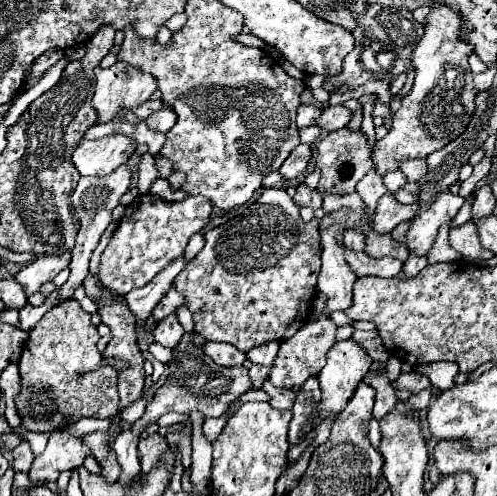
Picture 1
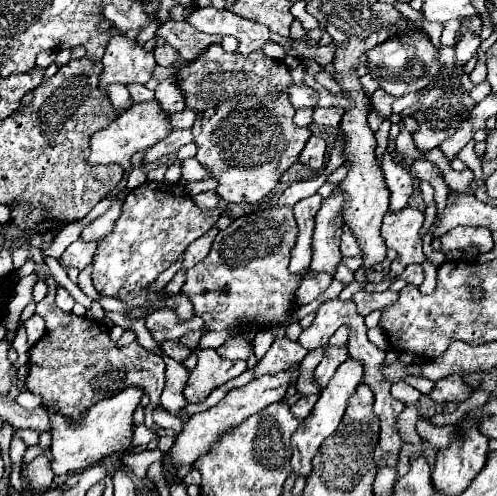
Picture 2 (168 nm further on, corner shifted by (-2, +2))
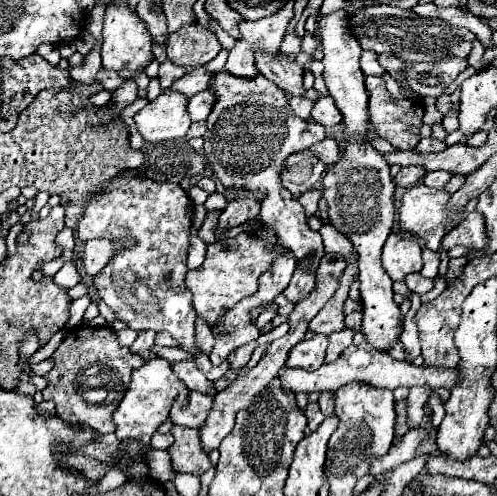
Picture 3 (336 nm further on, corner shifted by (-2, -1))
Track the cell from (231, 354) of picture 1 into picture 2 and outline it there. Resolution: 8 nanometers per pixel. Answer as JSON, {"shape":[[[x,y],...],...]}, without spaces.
{"shape":[[[203,349],[197,353],[197,367],[189,373],[189,381],[185,385],[183,395],[189,403],[199,403],[215,387],[241,375],[245,369],[245,361],[227,361],[215,349]]]}

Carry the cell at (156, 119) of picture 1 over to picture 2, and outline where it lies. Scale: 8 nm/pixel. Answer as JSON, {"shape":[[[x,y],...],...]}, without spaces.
{"shape":[[[165,79],[157,85],[155,89],[155,101],[159,103],[159,107],[167,113],[167,115],[173,115],[173,113],[179,113],[185,109],[185,99],[183,99],[183,93],[179,91],[177,83],[173,79]]]}

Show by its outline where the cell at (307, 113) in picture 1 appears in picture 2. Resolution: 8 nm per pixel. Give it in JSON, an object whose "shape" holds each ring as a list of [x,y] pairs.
{"shape":[[[295,85],[289,89],[289,97],[291,97],[291,105],[295,109],[305,109],[305,107],[311,107],[315,109],[317,107],[317,91],[313,91],[311,87],[305,87],[305,85]]]}

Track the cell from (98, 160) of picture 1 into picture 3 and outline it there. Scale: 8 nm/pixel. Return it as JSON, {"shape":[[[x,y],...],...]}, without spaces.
{"shape":[[[163,90],[153,102],[149,102],[137,116],[137,130],[145,136],[145,142],[163,142],[183,138],[191,126],[187,116],[189,98],[175,90]]]}

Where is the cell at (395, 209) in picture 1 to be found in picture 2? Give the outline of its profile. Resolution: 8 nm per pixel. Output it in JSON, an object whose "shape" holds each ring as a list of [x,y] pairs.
{"shape":[[[389,153],[383,155],[381,169],[383,169],[383,175],[385,175],[387,189],[391,193],[389,195],[389,211],[397,213],[397,211],[405,209],[407,203],[409,203],[409,197],[413,193],[413,177],[405,167],[395,163]]]}

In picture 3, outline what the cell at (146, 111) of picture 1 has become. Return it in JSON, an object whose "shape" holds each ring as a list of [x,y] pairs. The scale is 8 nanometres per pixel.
{"shape":[[[101,68],[95,74],[95,80],[101,82],[103,88],[107,88],[107,90],[117,90],[125,82],[125,78],[121,78],[117,72],[111,72],[111,70],[105,70],[105,68]]]}

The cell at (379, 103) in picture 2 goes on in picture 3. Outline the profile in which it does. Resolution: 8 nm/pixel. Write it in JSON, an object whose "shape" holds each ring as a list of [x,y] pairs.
{"shape":[[[367,76],[365,88],[369,94],[369,122],[373,124],[375,134],[385,138],[387,142],[391,142],[391,146],[395,146],[399,150],[413,150],[419,144],[421,136],[411,132],[411,126],[423,124],[423,114],[425,114],[423,102],[421,100],[409,100],[409,98],[393,98],[387,92],[381,76]]]}

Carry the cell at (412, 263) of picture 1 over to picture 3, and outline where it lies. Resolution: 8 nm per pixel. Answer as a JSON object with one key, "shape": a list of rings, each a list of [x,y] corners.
{"shape":[[[409,274],[409,276],[405,278],[405,284],[407,284],[407,288],[409,288],[411,292],[415,292],[415,294],[425,294],[425,292],[433,290],[433,280],[423,278],[421,274]]]}

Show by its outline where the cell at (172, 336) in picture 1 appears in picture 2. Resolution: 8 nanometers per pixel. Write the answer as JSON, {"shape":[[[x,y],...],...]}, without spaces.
{"shape":[[[163,341],[163,343],[161,343],[161,349],[163,349],[169,357],[173,357],[175,361],[183,361],[183,359],[189,355],[189,349],[187,349],[181,341]]]}

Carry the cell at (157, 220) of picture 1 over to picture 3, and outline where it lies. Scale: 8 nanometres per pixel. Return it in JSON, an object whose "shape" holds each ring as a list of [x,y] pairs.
{"shape":[[[131,172],[117,176],[107,182],[87,204],[83,218],[77,224],[77,236],[83,240],[89,238],[123,238],[133,236],[137,240],[135,248],[119,252],[111,264],[107,264],[97,276],[93,276],[93,286],[97,290],[97,298],[103,300],[117,316],[117,320],[127,322],[131,330],[155,330],[169,332],[181,350],[189,354],[195,366],[207,376],[207,380],[217,382],[229,370],[229,362],[223,360],[217,368],[213,368],[209,356],[195,346],[195,310],[191,304],[191,294],[183,288],[187,274],[187,248],[189,248],[189,228],[193,218],[193,202],[187,192],[179,184],[157,184],[149,178],[133,176]]]}

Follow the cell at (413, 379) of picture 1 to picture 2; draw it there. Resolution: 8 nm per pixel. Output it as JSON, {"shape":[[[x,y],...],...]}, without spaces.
{"shape":[[[451,375],[445,377],[445,381],[435,381],[429,397],[437,403],[441,402],[457,402],[461,403],[467,400],[475,391],[469,387],[459,375]]]}

